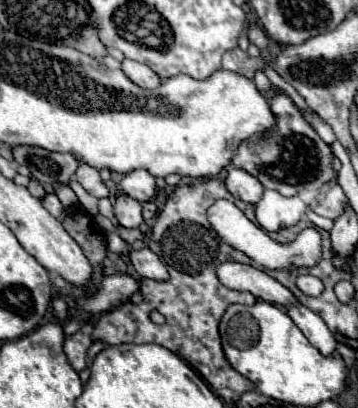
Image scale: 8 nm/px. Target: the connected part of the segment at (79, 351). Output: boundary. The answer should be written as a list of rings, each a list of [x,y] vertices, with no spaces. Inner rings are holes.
[[[86,324],[82,326],[74,336],[68,336],[64,340],[64,352],[68,356],[68,362],[72,364],[72,368],[76,372],[82,372],[86,368],[86,360],[88,360],[88,348],[92,344],[92,338],[90,338],[90,332],[92,332],[92,326]]]

